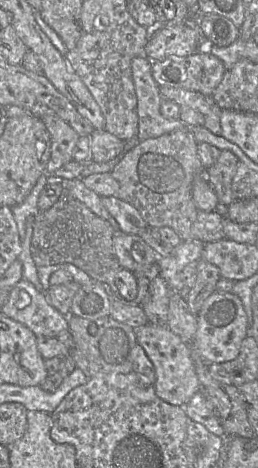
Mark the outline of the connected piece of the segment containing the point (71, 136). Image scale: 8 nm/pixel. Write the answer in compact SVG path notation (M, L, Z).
M44 116L40 119L50 135L51 154L46 173L51 174L73 160L73 149L80 136L70 125L58 117Z

